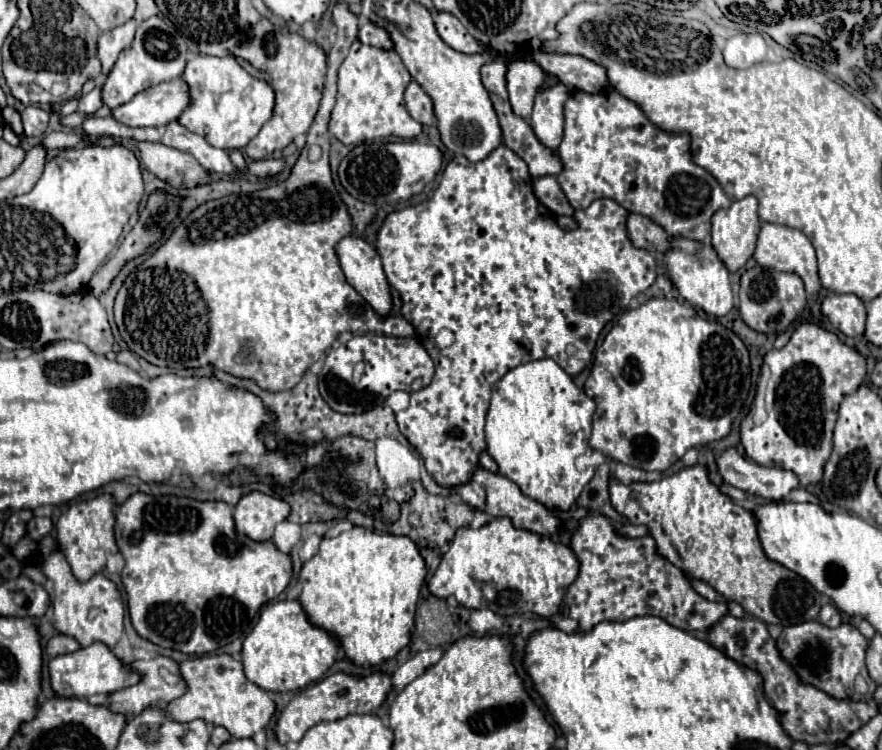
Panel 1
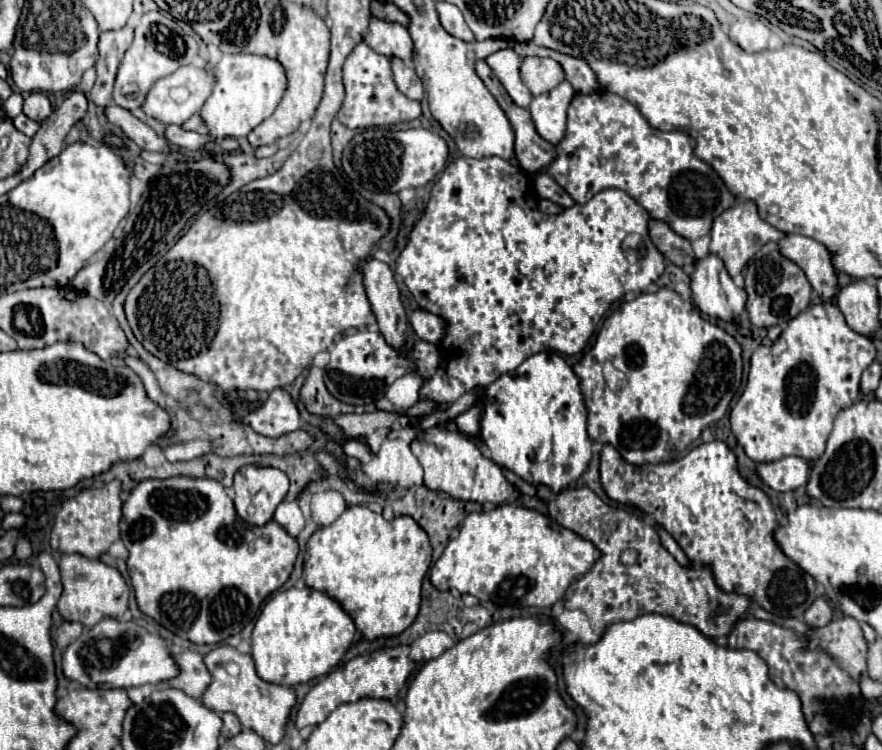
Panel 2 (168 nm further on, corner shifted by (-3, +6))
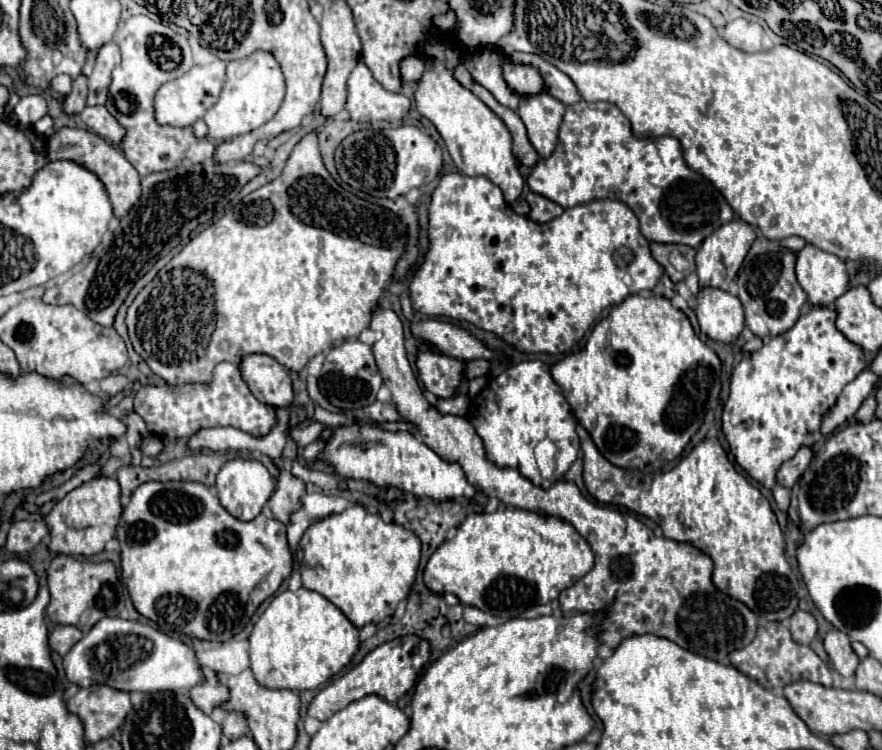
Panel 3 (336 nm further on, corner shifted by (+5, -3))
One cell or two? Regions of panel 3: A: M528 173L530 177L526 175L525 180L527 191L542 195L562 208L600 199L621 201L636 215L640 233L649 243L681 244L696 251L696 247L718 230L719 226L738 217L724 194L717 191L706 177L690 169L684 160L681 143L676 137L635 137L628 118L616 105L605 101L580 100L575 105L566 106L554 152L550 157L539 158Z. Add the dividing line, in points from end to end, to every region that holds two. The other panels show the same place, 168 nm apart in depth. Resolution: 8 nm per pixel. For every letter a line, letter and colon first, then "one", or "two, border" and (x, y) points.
A: one

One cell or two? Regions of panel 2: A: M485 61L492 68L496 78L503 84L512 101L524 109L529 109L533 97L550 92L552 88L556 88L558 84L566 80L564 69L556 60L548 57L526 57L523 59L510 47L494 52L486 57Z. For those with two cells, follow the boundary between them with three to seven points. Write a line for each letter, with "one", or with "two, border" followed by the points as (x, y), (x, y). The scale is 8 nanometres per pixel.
A: two, border (523, 59), (519, 74), (521, 81), (533, 96)

